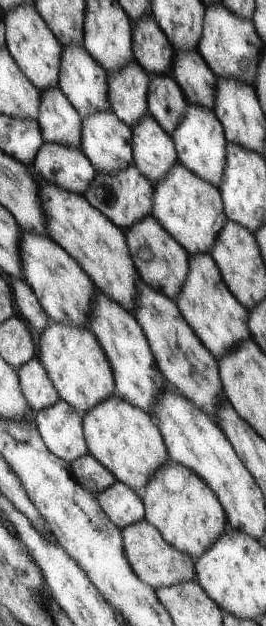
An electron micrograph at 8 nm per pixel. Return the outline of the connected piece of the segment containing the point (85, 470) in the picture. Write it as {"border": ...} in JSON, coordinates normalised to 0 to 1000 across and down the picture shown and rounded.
{"border":[[[338,725],[278,735],[263,743],[278,749],[293,772],[357,789],[429,776],[440,768],[425,756]]]}

